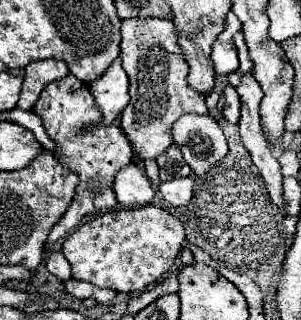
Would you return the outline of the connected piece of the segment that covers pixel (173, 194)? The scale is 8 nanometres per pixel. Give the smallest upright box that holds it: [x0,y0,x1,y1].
[159,176,193,206]

